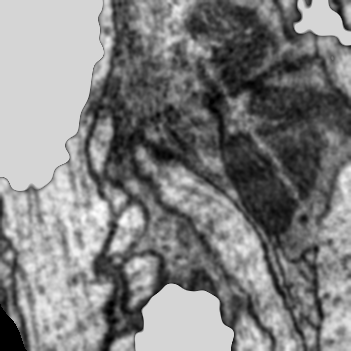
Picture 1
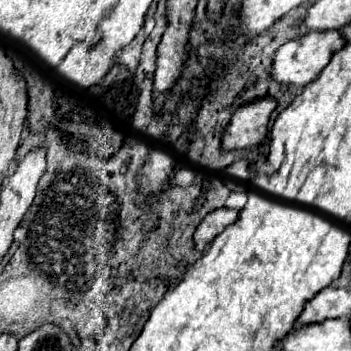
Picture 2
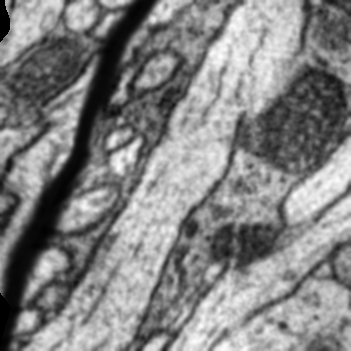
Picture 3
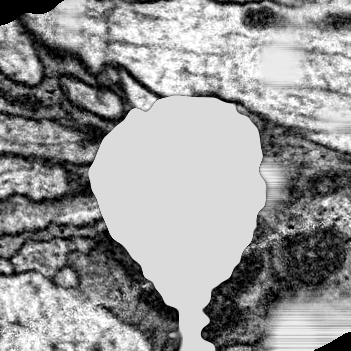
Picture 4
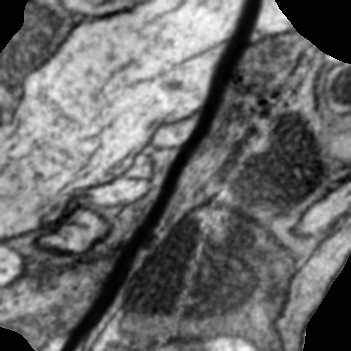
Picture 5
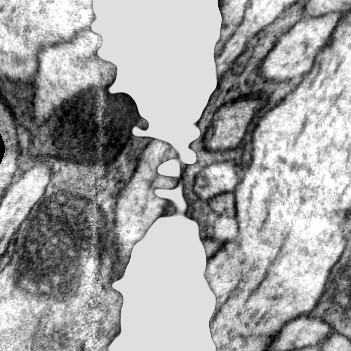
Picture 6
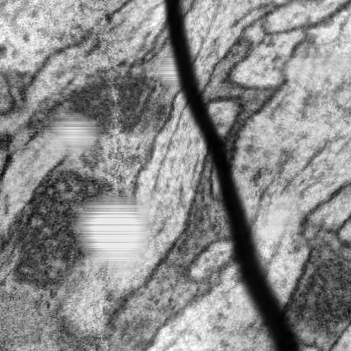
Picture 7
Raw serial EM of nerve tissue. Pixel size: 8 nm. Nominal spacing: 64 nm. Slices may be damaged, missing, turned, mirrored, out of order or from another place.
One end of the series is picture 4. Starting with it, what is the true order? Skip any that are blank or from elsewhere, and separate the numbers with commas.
4, 1, 5, 2, 6, 7, 3

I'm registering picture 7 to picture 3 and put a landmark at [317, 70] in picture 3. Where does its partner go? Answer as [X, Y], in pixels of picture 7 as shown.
[35, 280]

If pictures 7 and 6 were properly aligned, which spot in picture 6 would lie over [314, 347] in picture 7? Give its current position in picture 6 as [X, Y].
[339, 333]

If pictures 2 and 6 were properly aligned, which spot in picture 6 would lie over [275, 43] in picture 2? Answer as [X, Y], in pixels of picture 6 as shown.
[283, 27]

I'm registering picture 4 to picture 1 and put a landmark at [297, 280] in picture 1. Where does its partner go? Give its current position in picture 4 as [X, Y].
[46, 259]

